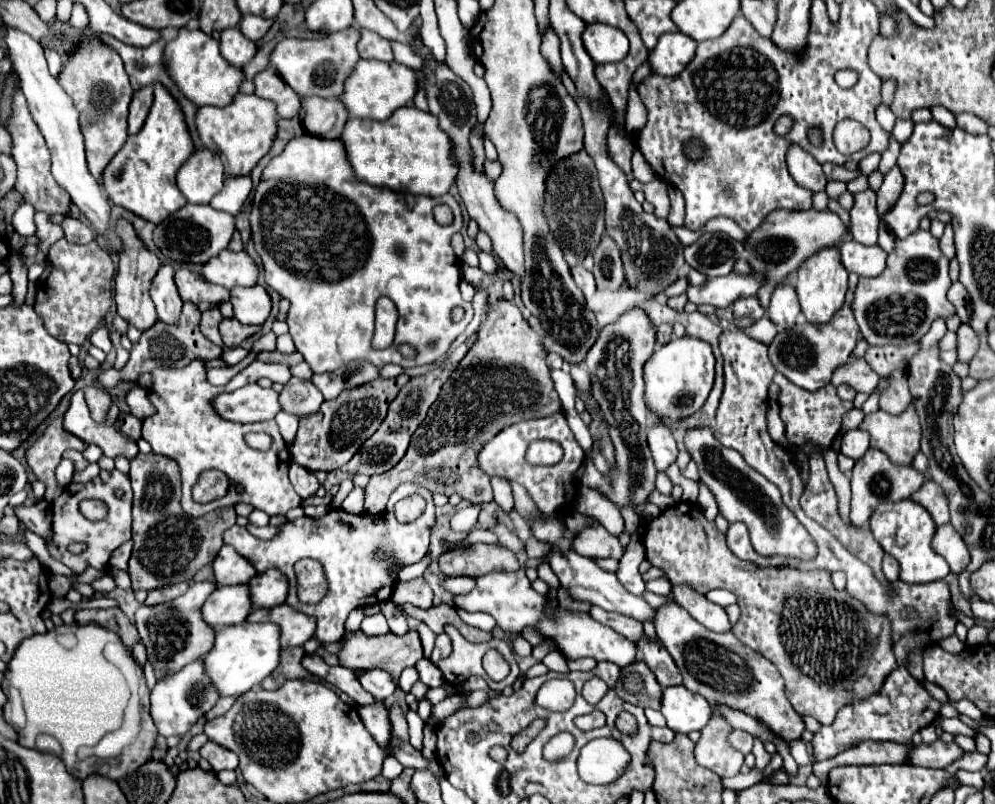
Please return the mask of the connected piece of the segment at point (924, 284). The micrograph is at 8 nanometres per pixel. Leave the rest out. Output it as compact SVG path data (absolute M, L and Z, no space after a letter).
M917 230L905 240L897 240L885 270L875 278L859 278L853 310L863 338L871 346L903 346L919 342L933 320L955 314L953 304L947 300L949 286L949 260L931 232Z

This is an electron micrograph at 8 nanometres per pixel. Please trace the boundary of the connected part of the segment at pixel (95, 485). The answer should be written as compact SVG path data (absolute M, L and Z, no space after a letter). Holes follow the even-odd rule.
M101 470L101 474L87 484L69 484L69 488L63 490L61 498L53 500L53 504L51 504L51 510L53 510L51 538L49 538L49 542L45 542L49 554L55 560L69 566L75 574L83 574L85 568L89 568L89 566L103 570L107 566L113 550L131 538L131 502L133 502L133 492L131 492L129 476L119 470ZM115 488L121 488L125 492L123 498L115 498ZM85 498L101 498L109 506L107 518L101 522L89 522L79 512L79 502ZM73 542L83 542L87 546L83 550L83 554L69 552L69 544L73 544Z

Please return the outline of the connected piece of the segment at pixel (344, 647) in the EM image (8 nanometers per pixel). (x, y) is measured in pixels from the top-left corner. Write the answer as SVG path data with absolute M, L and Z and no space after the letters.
M355 630L355 632L345 632L343 634L343 642L339 646L337 658L339 658L341 666L351 668L351 670L375 670L375 668L381 668L381 670L393 674L393 682L397 682L397 686L399 686L401 672L405 668L413 666L419 658L423 658L423 648L421 648L419 634L413 632L413 630L409 630L403 636L397 636L397 634L389 632L389 634L373 636L373 638L361 634L361 630Z

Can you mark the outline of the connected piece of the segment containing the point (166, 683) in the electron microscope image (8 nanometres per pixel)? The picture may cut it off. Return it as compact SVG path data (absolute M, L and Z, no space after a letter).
M195 660L177 674L161 678L151 692L151 718L163 736L185 734L205 712L209 712L217 702L217 692L213 690L209 678L205 678L203 662Z

